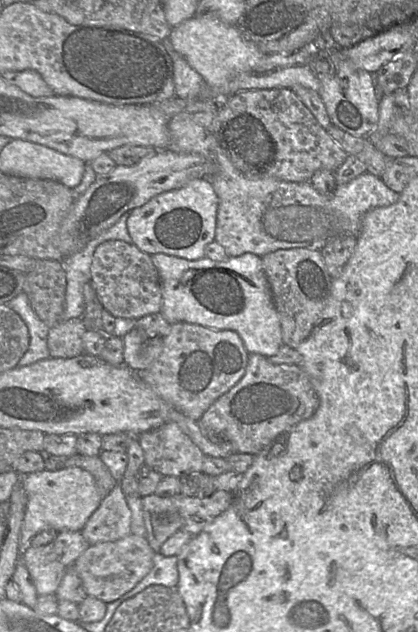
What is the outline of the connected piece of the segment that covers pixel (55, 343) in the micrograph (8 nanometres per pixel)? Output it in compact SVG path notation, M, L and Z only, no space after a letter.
M80 317L65 319L49 328L47 347L52 358L74 358L84 353L83 334L87 328Z

